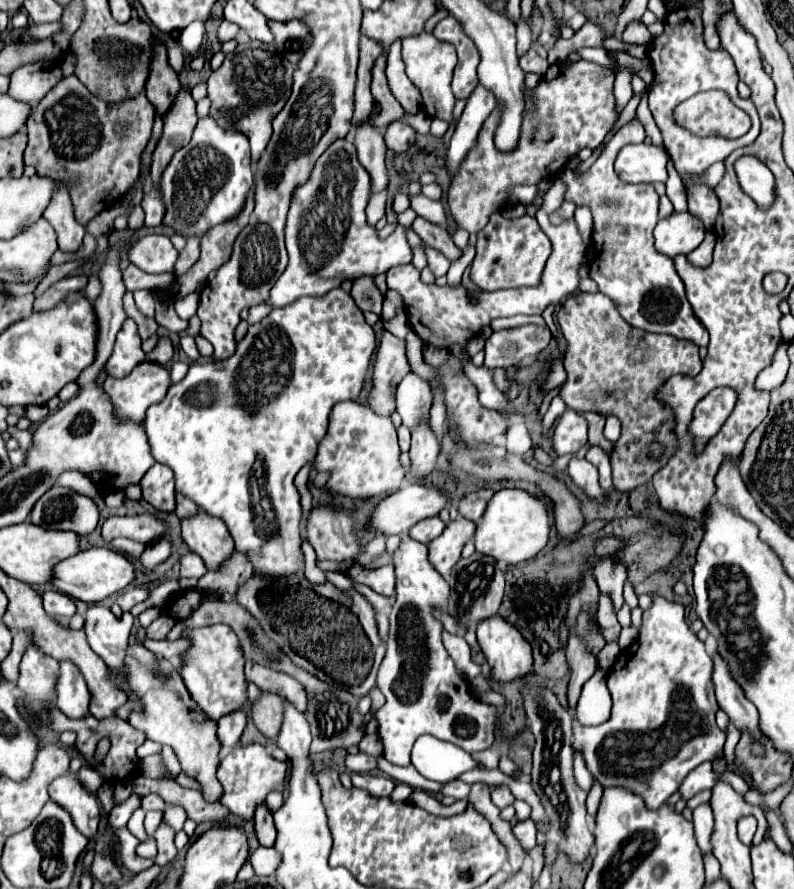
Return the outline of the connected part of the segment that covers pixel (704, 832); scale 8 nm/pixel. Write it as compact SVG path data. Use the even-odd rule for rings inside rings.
M703 803L693 811L693 827L695 827L697 845L705 853L709 853L711 851L709 839L711 839L711 833L713 833L713 811L711 811L709 803Z

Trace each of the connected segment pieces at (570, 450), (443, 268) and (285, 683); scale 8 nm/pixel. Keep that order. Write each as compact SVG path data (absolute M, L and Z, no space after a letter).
M567 409L551 433L553 451L557 457L575 455L587 443L587 421L573 409Z
M425 247L425 255L427 255L427 267L433 271L435 277L441 277L441 275L447 273L447 269L449 269L451 263L445 259L445 255L437 253L431 247Z
M259 665L259 669L257 667L251 669L249 679L263 691L271 691L271 693L287 697L291 703L295 703L295 707L299 711L305 711L305 707L309 705L305 687L301 687L301 683L297 679L293 679L285 673L277 673L277 671L271 671L271 669Z

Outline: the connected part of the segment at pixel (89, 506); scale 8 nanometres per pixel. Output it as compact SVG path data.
M51 487L43 495L31 515L33 525L55 529L55 531L73 531L77 535L89 535L99 521L97 505L67 487Z

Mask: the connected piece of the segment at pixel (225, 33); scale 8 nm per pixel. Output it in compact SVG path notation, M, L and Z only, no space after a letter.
M223 21L221 27L219 27L219 31L217 31L217 39L219 39L219 43L225 43L225 41L233 39L233 37L237 35L237 31L239 31L237 25L233 25L233 23L229 23L229 21Z

